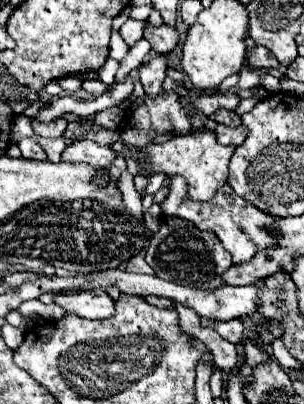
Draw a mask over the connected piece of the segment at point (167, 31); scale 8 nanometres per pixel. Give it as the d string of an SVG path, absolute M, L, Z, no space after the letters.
M146 22L144 38L150 42L152 50L156 50L156 52L170 52L176 46L176 42L178 42L178 32L176 32L174 26L168 26L168 24L152 26L150 22Z

